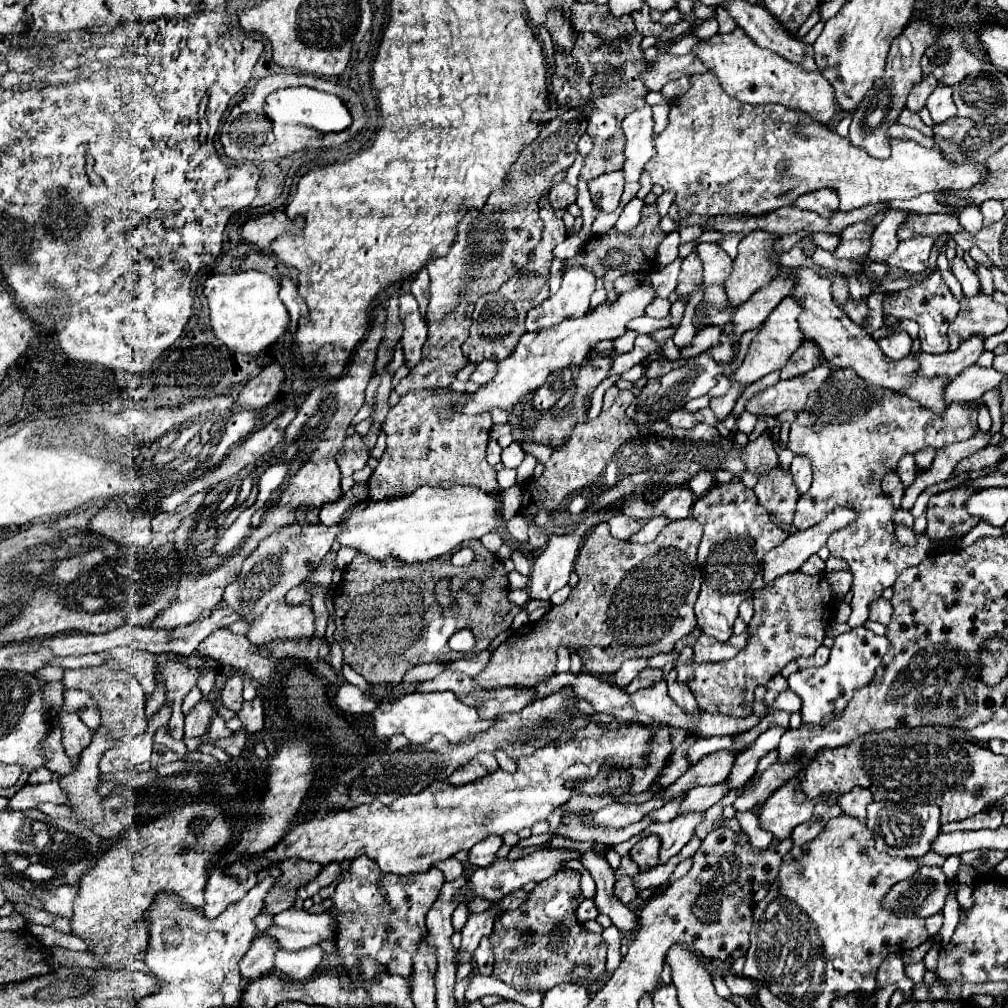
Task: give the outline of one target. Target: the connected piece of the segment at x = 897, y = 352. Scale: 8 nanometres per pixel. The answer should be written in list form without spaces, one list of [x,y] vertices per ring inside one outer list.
[[[890,331],[886,337],[878,339],[876,343],[890,359],[896,359],[896,361],[910,355],[910,349],[912,349],[912,339],[906,331]]]

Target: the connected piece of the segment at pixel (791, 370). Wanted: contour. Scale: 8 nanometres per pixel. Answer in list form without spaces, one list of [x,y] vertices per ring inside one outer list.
[[[806,339],[802,343],[802,347],[790,357],[786,367],[781,369],[780,377],[794,379],[796,375],[804,375],[804,373],[812,371],[820,363],[822,363],[822,351],[816,347],[816,343],[812,343],[812,339]]]

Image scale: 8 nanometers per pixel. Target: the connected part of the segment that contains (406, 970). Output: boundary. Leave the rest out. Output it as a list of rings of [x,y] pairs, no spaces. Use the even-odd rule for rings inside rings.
[[[356,857],[350,863],[346,875],[332,895],[334,909],[340,915],[340,931],[336,935],[336,947],[342,957],[344,969],[352,977],[360,977],[360,965],[364,957],[374,959],[384,971],[410,977],[412,955],[422,941],[426,931],[424,915],[430,911],[432,903],[438,899],[440,887],[444,885],[444,875],[438,869],[428,869],[424,873],[409,875],[382,875],[376,863],[368,857]]]

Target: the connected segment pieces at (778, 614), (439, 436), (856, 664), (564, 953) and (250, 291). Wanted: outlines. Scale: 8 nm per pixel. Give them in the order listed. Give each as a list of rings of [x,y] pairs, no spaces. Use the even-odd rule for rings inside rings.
[[[790,573],[782,575],[774,581],[774,585],[768,585],[754,595],[754,617],[750,621],[750,633],[752,637],[748,639],[748,645],[732,659],[720,661],[720,663],[688,663],[682,665],[678,663],[678,681],[686,683],[690,691],[694,693],[698,707],[708,713],[722,713],[722,715],[732,715],[732,717],[746,717],[752,713],[752,703],[754,703],[754,689],[758,685],[768,683],[780,669],[798,657],[812,657],[814,651],[822,645],[824,631],[834,615],[834,603],[830,595],[830,583],[824,575],[806,575],[806,573]]]
[[[432,389],[410,391],[386,415],[382,429],[386,433],[387,446],[368,481],[372,501],[408,495],[422,485],[444,489],[454,485],[474,485],[484,493],[498,491],[496,471],[486,461],[488,433],[492,427],[490,413],[466,417],[458,411],[450,411],[448,405],[456,401],[460,403],[460,399],[464,399],[464,393],[434,393],[436,391]]]
[[[860,627],[842,633],[834,639],[830,659],[822,667],[798,669],[788,677],[788,689],[804,701],[804,723],[820,723],[830,713],[842,713],[852,693],[874,679],[874,671],[880,665],[882,655],[888,651],[888,639],[874,635],[870,629]]]
[[[560,871],[552,879],[537,883],[530,897],[514,911],[504,911],[500,919],[494,923],[494,933],[490,935],[490,943],[496,955],[492,975],[502,983],[518,989],[518,991],[550,991],[558,983],[568,983],[568,971],[576,967],[576,963],[588,963],[592,971],[580,985],[592,985],[606,969],[606,943],[602,943],[602,935],[584,931],[582,923],[576,919],[576,909],[584,901],[581,887],[581,874],[578,871]],[[558,971],[558,977],[552,975]]]
[[[242,271],[232,275],[212,275],[204,283],[210,305],[210,325],[214,335],[232,351],[260,353],[270,347],[288,327],[290,315],[278,299],[278,279],[262,271]]]

